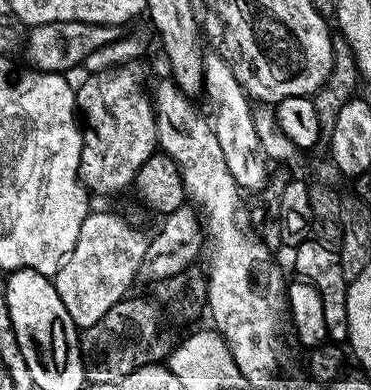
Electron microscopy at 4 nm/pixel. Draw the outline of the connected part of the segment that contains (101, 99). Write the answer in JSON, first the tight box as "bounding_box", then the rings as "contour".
{"bounding_box":[75,60,157,194],"contour":[[[133,60],[126,65],[88,72],[75,89],[75,107],[83,124],[79,175],[92,194],[119,193],[126,185],[128,188],[141,163],[157,152],[155,106],[148,90],[143,90],[143,69],[139,64]]]}

